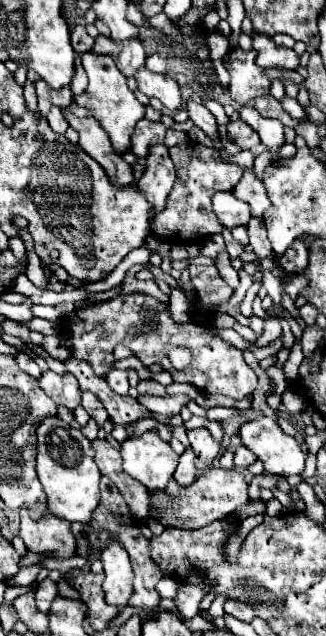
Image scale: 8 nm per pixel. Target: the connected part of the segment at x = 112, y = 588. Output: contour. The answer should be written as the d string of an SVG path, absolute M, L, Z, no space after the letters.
M110 541L100 553L100 561L104 565L104 593L108 605L124 609L128 597L132 593L132 567L128 561L126 549L118 541Z

